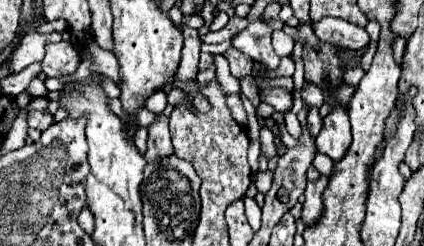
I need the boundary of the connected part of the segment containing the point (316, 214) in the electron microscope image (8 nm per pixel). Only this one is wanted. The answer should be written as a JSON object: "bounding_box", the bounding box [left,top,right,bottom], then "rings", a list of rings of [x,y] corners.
{"bounding_box":[303,177,327,227],"rings":[[[319,177],[315,183],[307,183],[305,189],[305,203],[303,203],[303,223],[305,227],[311,227],[319,221],[319,217],[323,215],[323,189],[327,187],[327,177]]]}

